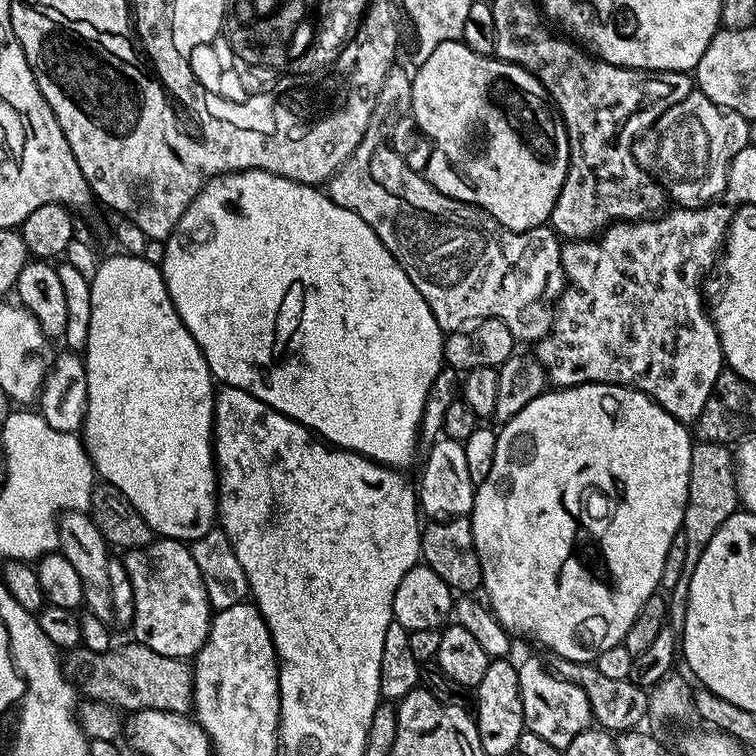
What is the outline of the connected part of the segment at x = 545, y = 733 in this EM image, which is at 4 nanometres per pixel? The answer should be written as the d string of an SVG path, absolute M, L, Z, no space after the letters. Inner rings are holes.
M543 659L519 661L518 686L522 694L525 729L538 734L538 738L546 738L550 746L560 749L570 746L570 742L593 723L590 702L584 691L574 686L574 682L566 682L549 672Z

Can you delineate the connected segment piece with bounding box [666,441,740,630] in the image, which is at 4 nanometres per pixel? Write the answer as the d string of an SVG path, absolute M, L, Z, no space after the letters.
M708 441L695 443L691 452L690 486L686 510L683 512L682 534L687 540L686 561L677 585L670 588L666 594L669 613L667 627L682 630L686 626L686 604L689 601L690 581L695 567L698 566L698 559L701 558L705 546L719 526L722 526L726 518L732 516L739 506L733 453L723 444Z

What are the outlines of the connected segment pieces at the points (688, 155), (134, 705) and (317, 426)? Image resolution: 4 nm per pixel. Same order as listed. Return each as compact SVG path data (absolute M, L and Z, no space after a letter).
M698 90L682 98L682 102L670 107L656 119L643 137L644 146L668 146L666 170L660 168L659 179L673 205L704 208L723 197L734 154L749 147L748 125L749 121L742 114L718 107Z
M131 643L125 648L116 646L107 652L92 652L83 646L71 649L62 667L79 695L111 704L113 708L128 714L142 710L191 713L193 665L188 660L157 654L145 644Z
M262 170L226 172L209 180L193 198L176 223L176 229L163 241L162 248L164 260L159 261L159 266L166 290L170 290L170 298L186 330L194 334L194 342L198 342L210 366L213 381L226 388L241 388L254 394L254 398L298 421L329 445L343 448L346 452L356 452L387 468L407 469L407 464L416 456L416 440L421 439L420 425L424 423L426 400L440 369L445 367L446 334L438 326L438 318L434 318L434 310L430 310L426 298L418 294L418 286L406 278L406 270L402 270L394 254L382 246L382 238L378 238L378 234L374 234L374 230L370 230L370 226L366 226L354 210L338 206L328 197L327 191L311 184L294 182Z

